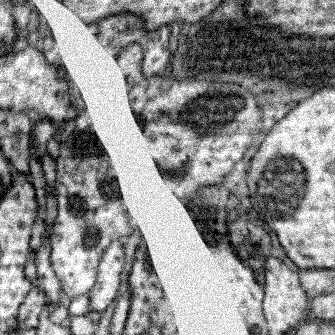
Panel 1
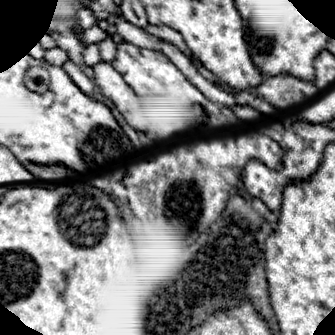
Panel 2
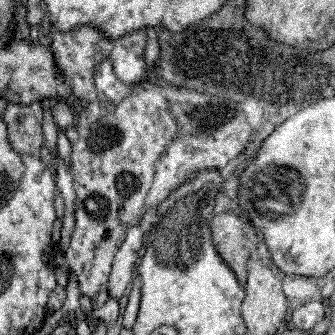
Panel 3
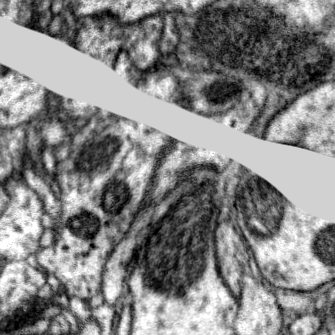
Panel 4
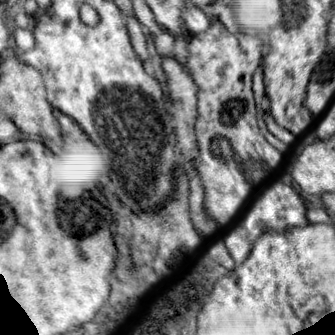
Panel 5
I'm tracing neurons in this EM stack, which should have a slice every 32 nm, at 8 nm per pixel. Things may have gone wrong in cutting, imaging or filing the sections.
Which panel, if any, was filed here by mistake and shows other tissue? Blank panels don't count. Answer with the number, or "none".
none

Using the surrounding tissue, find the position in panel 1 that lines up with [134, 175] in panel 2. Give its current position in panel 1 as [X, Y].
[220, 162]

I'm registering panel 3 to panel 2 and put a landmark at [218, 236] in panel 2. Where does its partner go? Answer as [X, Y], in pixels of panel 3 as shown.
[203, 79]

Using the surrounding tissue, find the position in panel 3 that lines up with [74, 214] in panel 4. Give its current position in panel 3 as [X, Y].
[86, 195]

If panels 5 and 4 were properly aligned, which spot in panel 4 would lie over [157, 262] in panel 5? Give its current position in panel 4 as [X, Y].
[245, 97]

